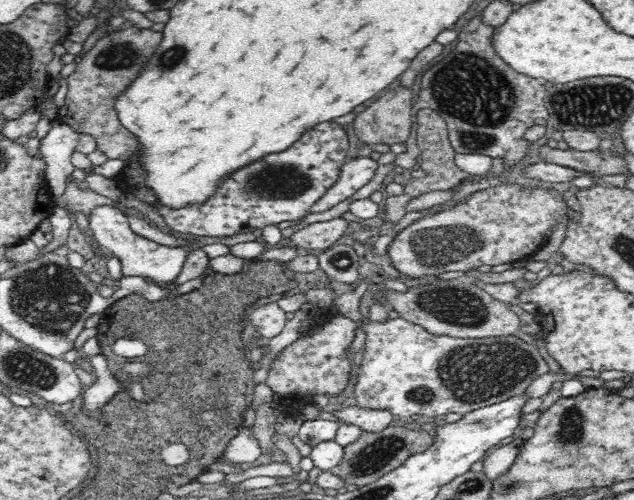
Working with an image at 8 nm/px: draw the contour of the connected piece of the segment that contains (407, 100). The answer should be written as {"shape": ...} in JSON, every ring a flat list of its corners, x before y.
{"shape":[[403,86,382,93,353,121,356,136,366,144,406,142,414,132,412,91]]}

